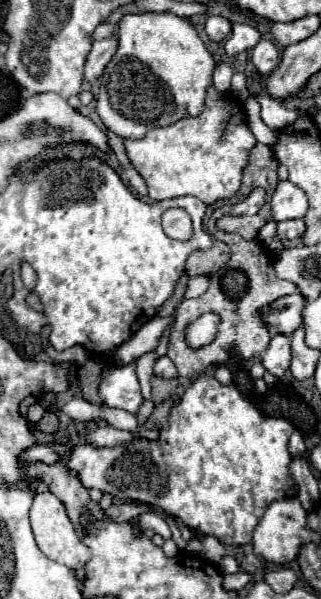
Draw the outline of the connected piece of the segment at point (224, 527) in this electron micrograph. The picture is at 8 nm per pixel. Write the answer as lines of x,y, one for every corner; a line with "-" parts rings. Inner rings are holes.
212,375
194,379
170,413
168,429
160,431
160,441
152,443
136,439
118,447
82,445
70,453
68,469
78,475
86,489
100,489
116,499
130,499
160,507
168,515
178,517
186,527
200,537
214,535
224,545
246,545
252,541
252,531
262,519
262,511
272,501
298,493
294,479
288,473
292,461
288,439
294,427
286,419
262,415
234,385
222,385
-
158,475
162,477
162,493
158,495

